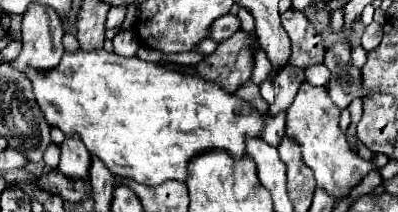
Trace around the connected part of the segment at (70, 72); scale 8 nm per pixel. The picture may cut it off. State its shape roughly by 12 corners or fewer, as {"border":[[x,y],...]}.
{"border":[[77,49],[25,75],[113,175],[187,179],[261,113],[217,83]]}

